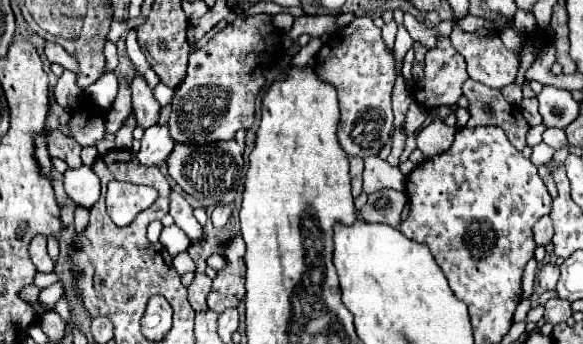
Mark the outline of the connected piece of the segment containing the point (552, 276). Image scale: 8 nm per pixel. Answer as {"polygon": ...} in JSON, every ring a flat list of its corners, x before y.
{"polygon":[[546,263,546,265,542,265,540,271,538,271,538,285,540,285,544,291,552,291,552,289,556,287,558,277,560,277,558,265]]}

